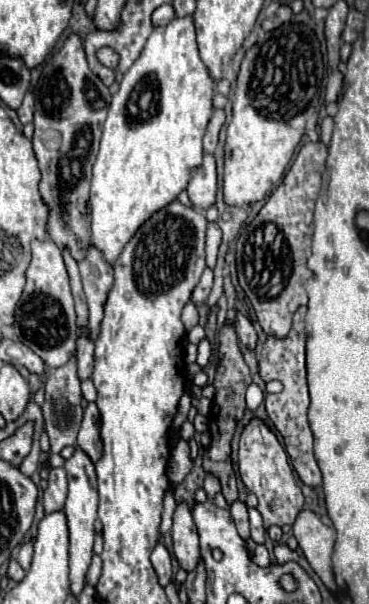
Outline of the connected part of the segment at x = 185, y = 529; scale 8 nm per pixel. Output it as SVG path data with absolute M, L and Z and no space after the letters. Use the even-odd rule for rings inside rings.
M179 505L173 515L173 553L179 561L179 567L187 573L197 567L201 561L199 553L199 535L197 527L193 523L193 517L187 509L187 505Z

